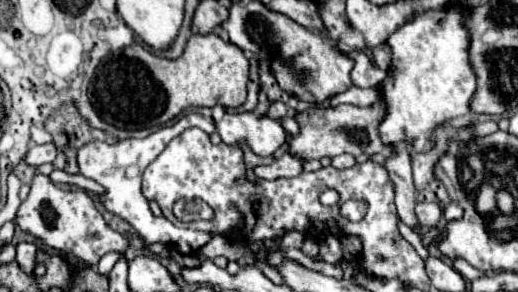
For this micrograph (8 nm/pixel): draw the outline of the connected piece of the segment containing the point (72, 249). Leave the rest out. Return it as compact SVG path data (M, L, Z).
M36 173L30 185L30 195L22 201L18 213L16 213L16 223L28 231L34 237L40 237L50 249L58 253L70 253L64 255L64 259L72 263L84 263L84 265L98 265L100 257L118 251L124 253L128 247L128 239L116 231L112 231L102 215L96 211L92 199L88 197L86 191L64 191L56 187L48 175Z

